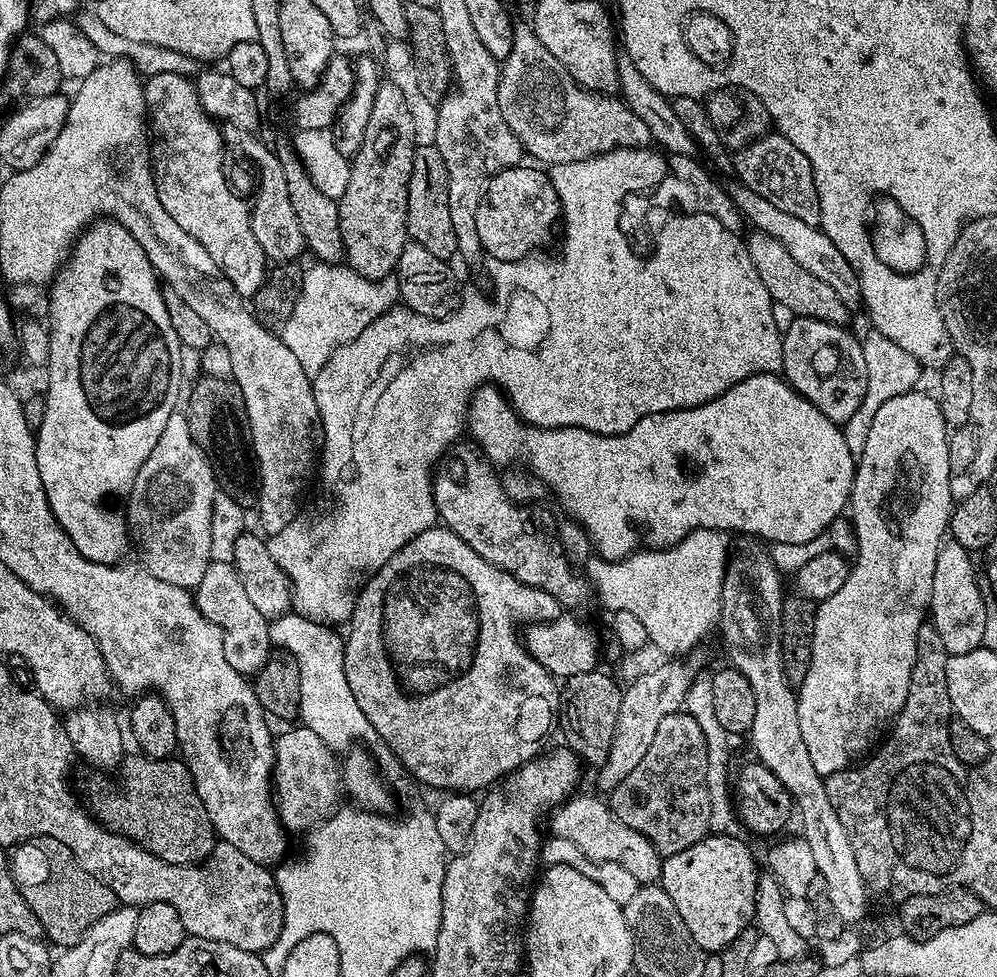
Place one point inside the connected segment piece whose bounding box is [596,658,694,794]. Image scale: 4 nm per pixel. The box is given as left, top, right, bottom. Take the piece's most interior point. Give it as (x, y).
(662, 690)

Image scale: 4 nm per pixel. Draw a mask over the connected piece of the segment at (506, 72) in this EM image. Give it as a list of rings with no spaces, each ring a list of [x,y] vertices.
[[[528,22],[515,25],[514,46],[510,46],[510,54],[506,54],[500,65],[498,106],[502,110],[502,118],[506,118],[506,126],[514,130],[525,153],[541,160],[536,162],[544,166],[582,162],[615,148],[647,148],[653,143],[650,130],[646,130],[646,122],[642,122],[642,118],[638,118],[638,114],[634,114],[634,110],[630,110],[623,99],[581,88],[568,68],[562,66],[562,62],[558,62],[558,58],[554,58],[546,46],[542,46],[538,34]]]

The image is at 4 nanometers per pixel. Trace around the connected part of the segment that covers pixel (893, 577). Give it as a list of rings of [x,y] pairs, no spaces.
[[[913,390],[890,398],[888,402],[883,403],[882,407],[878,409],[878,414],[874,416],[874,422],[870,426],[870,435],[866,438],[866,450],[862,450],[862,454],[856,461],[856,473],[852,483],[850,516],[852,512],[852,524],[856,527],[856,564],[854,560],[854,563],[849,567],[846,582],[839,588],[838,594],[830,594],[830,598],[819,601],[816,609],[812,657],[810,666],[806,670],[806,678],[798,686],[796,705],[798,706],[798,726],[802,726],[802,742],[806,742],[806,751],[810,753],[810,762],[814,762],[814,770],[818,770],[818,774],[825,778],[830,774],[838,774],[843,768],[853,767],[877,743],[875,732],[883,724],[891,725],[902,710],[902,706],[906,702],[906,694],[912,685],[910,674],[914,670],[916,661],[916,635],[926,622],[926,617],[930,612],[929,604],[935,562],[938,560],[938,554],[946,540],[954,501],[950,490],[950,466],[952,465],[948,449],[950,429],[944,420],[939,399],[935,395],[927,396],[926,393],[920,391]]]

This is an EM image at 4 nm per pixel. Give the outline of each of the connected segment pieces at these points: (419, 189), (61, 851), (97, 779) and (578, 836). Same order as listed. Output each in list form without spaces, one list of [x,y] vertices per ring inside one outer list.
[[[428,142],[425,148],[423,145],[417,147],[416,150],[414,170],[410,174],[410,186],[408,187],[408,235],[415,243],[426,246],[426,250],[430,250],[434,258],[451,261],[457,255],[454,222],[450,220],[450,190],[448,189],[446,162],[442,162],[442,154],[432,142]]]
[[[35,836],[15,845],[10,852],[10,867],[14,882],[26,906],[38,918],[44,936],[53,945],[60,944],[61,949],[74,946],[98,918],[106,918],[118,906],[114,890],[106,882],[98,882],[94,874],[86,874],[78,858],[58,838]]]
[[[143,754],[125,755],[119,769],[116,784],[107,780],[107,775],[92,774],[84,784],[84,792],[88,795],[86,808],[96,817],[99,824],[110,832],[117,832],[127,840],[133,840],[138,846],[145,848],[150,854],[162,858],[171,864],[203,864],[214,850],[218,842],[216,827],[210,822],[210,814],[206,814],[206,806],[202,806],[202,798],[198,798],[192,775],[188,773],[187,764],[177,763],[176,772],[160,772],[166,767],[163,760],[150,760]]]
[[[573,795],[555,809],[550,816],[552,832],[566,838],[578,848],[581,856],[597,862],[614,862],[622,865],[641,886],[652,886],[660,879],[662,857],[656,847],[638,830],[630,830],[626,822],[622,822],[614,815],[611,807],[599,800],[601,797]]]

